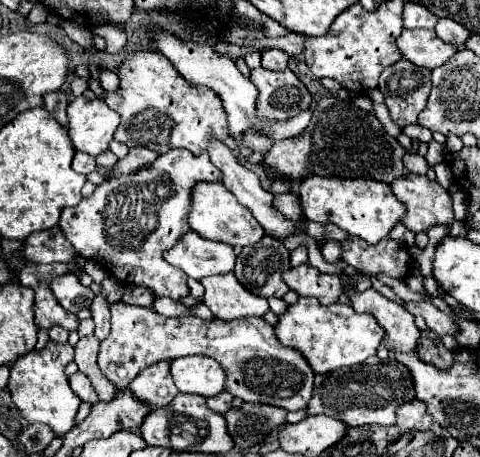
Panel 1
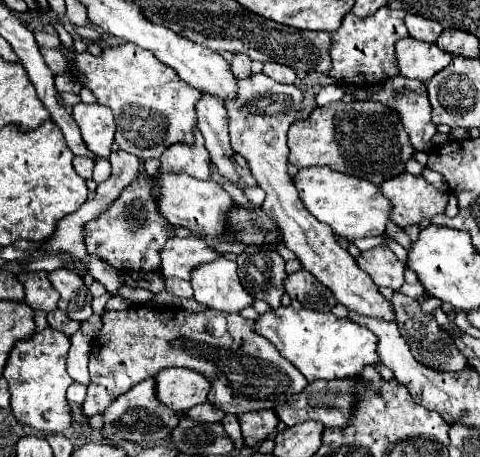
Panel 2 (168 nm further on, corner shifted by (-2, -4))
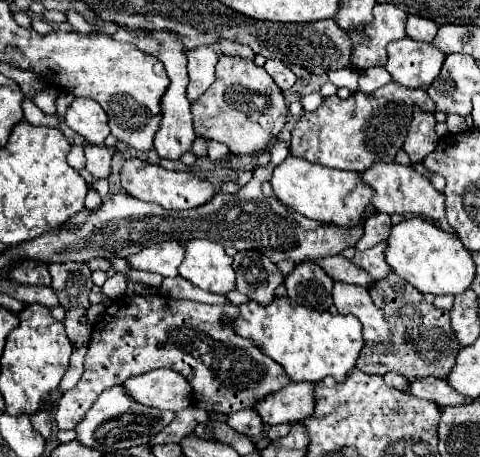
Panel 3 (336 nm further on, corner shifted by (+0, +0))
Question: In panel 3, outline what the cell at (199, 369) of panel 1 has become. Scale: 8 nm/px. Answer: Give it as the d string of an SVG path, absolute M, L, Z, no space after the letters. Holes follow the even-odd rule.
M168 368L150 370L148 374L128 378L128 382L124 382L122 386L130 394L130 398L150 408L180 412L192 404L190 384Z

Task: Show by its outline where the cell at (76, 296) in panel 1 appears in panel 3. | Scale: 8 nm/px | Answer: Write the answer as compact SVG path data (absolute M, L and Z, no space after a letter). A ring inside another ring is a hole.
M64 262L48 266L52 276L52 290L60 304L70 310L76 306L90 306L88 294L94 286L92 270L80 262Z

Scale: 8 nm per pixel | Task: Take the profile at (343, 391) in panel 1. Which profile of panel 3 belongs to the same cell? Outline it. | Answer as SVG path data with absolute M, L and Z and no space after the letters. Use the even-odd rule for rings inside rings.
M290 382L284 390L268 394L262 398L254 410L260 414L264 424L282 424L282 422L300 422L312 416L312 390L314 384L308 382Z

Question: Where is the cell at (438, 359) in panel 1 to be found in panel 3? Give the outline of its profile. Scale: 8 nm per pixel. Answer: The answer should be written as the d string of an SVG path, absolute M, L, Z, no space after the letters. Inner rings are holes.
M392 272L370 286L370 296L374 304L384 312L386 322L390 322L388 326L392 330L392 338L388 342L366 342L360 358L356 360L356 368L366 374L380 376L386 372L398 372L406 376L408 382L420 380L424 376L446 378L460 350L456 334L450 326L450 312L426 302L416 288L408 286L408 282Z

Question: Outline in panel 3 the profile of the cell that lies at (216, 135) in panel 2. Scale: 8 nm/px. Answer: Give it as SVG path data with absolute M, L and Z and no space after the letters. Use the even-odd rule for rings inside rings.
M200 46L196 50L186 50L188 56L188 100L198 100L214 80L214 66L218 62L218 54L212 46Z

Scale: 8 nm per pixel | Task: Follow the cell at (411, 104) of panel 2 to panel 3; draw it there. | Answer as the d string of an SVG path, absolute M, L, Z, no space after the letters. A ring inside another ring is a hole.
M422 110L414 112L410 134L406 136L406 142L404 142L404 150L410 156L412 164L422 162L424 156L436 148L438 136L434 132L434 126L436 126L434 114L424 114Z

